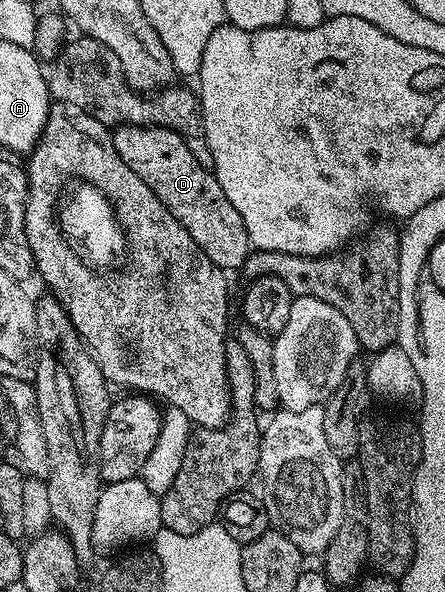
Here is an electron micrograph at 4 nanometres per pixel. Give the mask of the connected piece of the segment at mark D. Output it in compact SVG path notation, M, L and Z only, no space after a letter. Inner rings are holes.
M129 123L117 126L112 136L120 159L124 159L124 163L128 163L128 167L132 167L132 171L136 171L148 187L152 187L164 207L168 207L170 214L186 228L188 235L196 239L200 251L204 251L212 263L224 270L241 270L252 252L244 219L240 219L240 211L228 203L228 195L224 195L213 172L202 165L192 151L188 151L185 139L164 125Z

